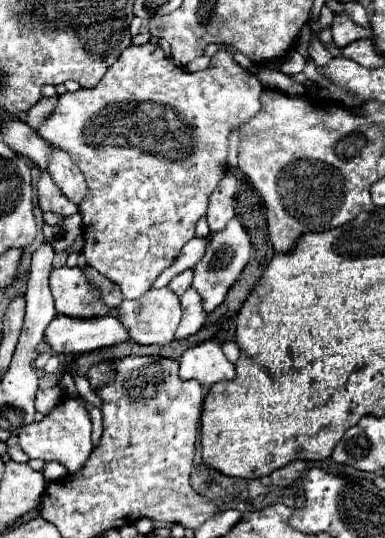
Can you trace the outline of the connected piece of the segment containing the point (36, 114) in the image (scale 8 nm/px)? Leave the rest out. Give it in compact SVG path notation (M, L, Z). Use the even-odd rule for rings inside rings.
M58 97L42 99L42 101L38 101L38 103L28 111L26 123L28 123L34 131L38 131L38 127L42 125L42 121L44 121L52 111L54 111L54 107L56 107L56 99L58 99Z

